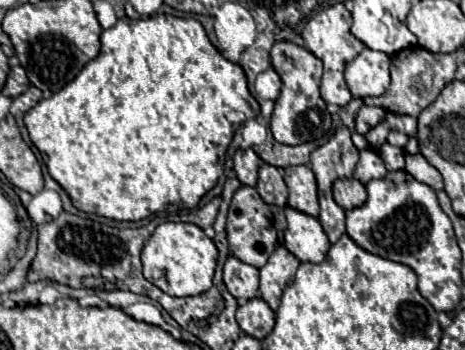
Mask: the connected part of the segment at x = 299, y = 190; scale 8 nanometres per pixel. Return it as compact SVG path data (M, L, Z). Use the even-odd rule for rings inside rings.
M297 165L287 167L283 173L283 179L289 187L289 201L287 205L303 211L307 215L317 217L319 215L319 201L317 201L317 183L311 167Z

